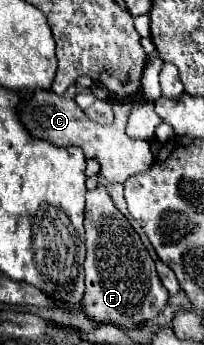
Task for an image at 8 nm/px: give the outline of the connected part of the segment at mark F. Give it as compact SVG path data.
M104 186L86 194L86 294L82 300L84 314L94 324L114 324L124 328L142 328L156 318L168 304L168 292L162 286L154 260L144 248L140 236L118 212Z

